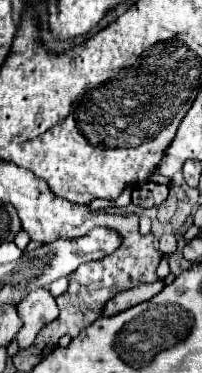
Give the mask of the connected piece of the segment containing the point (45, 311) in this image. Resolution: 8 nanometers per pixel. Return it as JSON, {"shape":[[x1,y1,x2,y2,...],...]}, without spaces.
{"shape":[[48,289,30,291,30,295,20,301,18,315,22,319,22,329,18,331,16,341,22,349,26,349,34,343,38,331,58,317,58,305]]}

